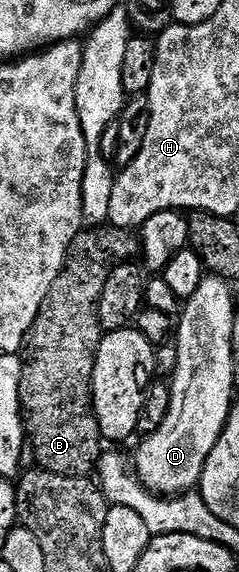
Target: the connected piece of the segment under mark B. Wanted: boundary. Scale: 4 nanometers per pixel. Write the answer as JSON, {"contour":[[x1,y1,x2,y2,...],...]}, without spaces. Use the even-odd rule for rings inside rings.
{"contour":[[108,224,81,229,69,245,63,268,59,276,55,276,55,284,51,284,51,292,47,292,47,300,43,300,39,308,39,316,25,335,19,400,27,446,30,451,33,449,33,458,37,461,34,463,40,469,72,478,84,478,98,469,103,455,103,439,93,414,93,368,103,331,97,305,103,296,103,284,107,284,107,276,114,266,136,259,138,254,139,238,136,233]]}

